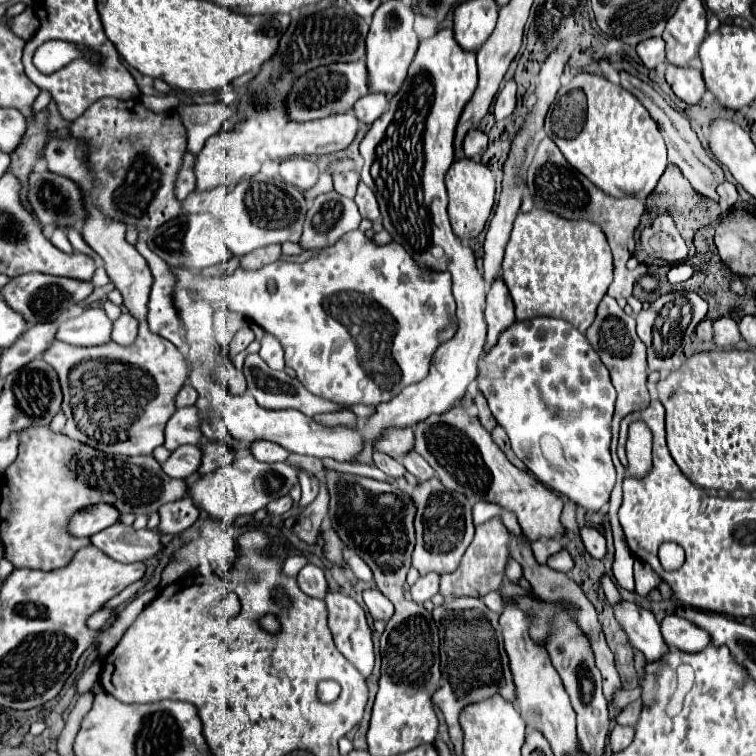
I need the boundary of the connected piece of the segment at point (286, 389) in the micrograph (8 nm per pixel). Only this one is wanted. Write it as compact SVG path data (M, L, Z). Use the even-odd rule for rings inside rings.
M247 355L245 357L245 365L243 365L243 375L247 379L247 391L257 399L257 403L265 409L297 409L301 413L305 413L307 417L315 417L321 413L335 413L337 409L347 409L343 405L337 405L333 401L327 401L323 397L317 397L313 393L309 393L295 377L289 377L283 371L275 371L269 369L269 365L259 357L259 355ZM261 371L265 371L265 375L261 377Z

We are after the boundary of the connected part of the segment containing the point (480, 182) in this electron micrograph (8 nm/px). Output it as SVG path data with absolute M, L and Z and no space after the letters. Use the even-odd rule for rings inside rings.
M463 157L453 161L453 165L447 171L445 177L447 183L447 193L449 193L449 219L451 219L451 227L455 231L455 235L463 241L469 241L473 237L477 237L489 215L493 209L493 197L495 197L495 177L491 173L491 169L487 165L483 165L481 161Z

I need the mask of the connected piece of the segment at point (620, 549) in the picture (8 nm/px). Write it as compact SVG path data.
M615 487L615 491L611 493L609 499L609 525L615 537L615 563L613 563L613 575L617 579L617 583L629 591L635 589L633 585L633 553L629 553L629 547L625 545L625 535L621 533L621 523L617 519L617 511L621 507L621 489Z

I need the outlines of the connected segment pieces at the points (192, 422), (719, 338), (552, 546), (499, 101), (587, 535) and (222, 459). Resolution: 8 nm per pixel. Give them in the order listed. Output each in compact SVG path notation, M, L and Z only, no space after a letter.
M195 405L185 407L185 409L177 409L165 427L165 447L169 451L175 451L177 447L187 445L187 443L199 445L203 441L201 423L205 419L207 417Z
M721 317L713 321L713 331L715 331L715 343L719 347L733 347L739 343L739 325L731 317Z
M539 539L539 541L535 541L531 547L533 547L533 555L535 555L537 563L539 563L539 565L545 565L547 559L559 551L559 541Z
M507 81L505 87L499 91L499 95L495 99L495 109L493 109L495 121L507 119L515 111L515 89L517 89L515 81Z
M593 525L583 527L581 529L581 539L583 539L583 545L585 545L585 549L587 549L587 553L591 557L595 557L595 559L603 559L605 557L605 551L607 551L605 537L597 527L593 527Z
M205 441L201 445L201 449L203 449L203 463L199 467L199 475L213 473L219 467L223 467L225 463L231 463L233 461L233 451L229 447L225 447L225 445Z

